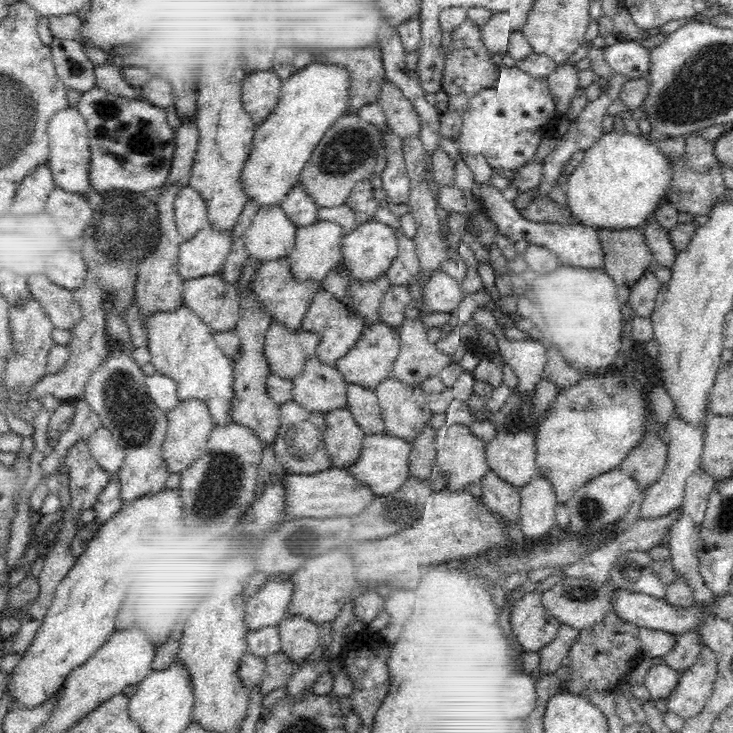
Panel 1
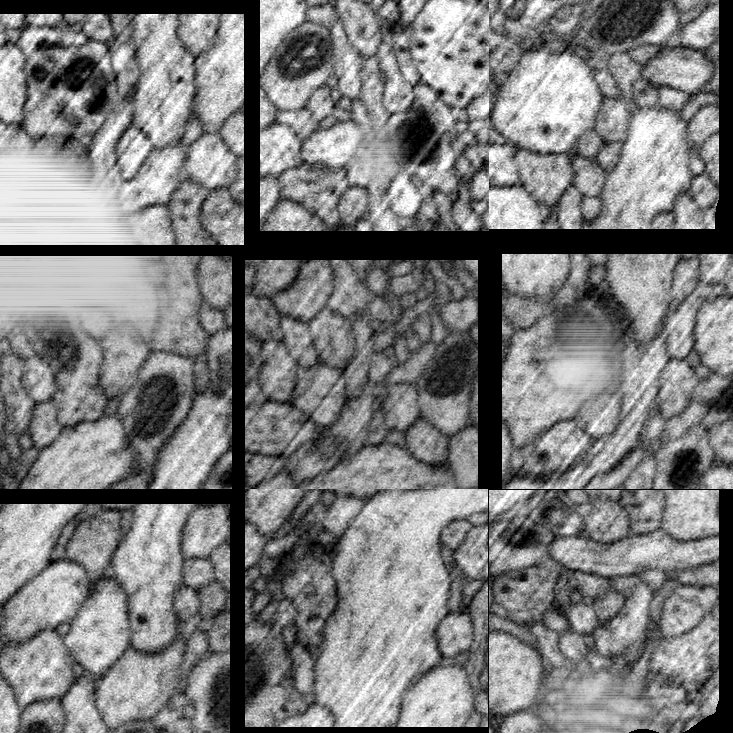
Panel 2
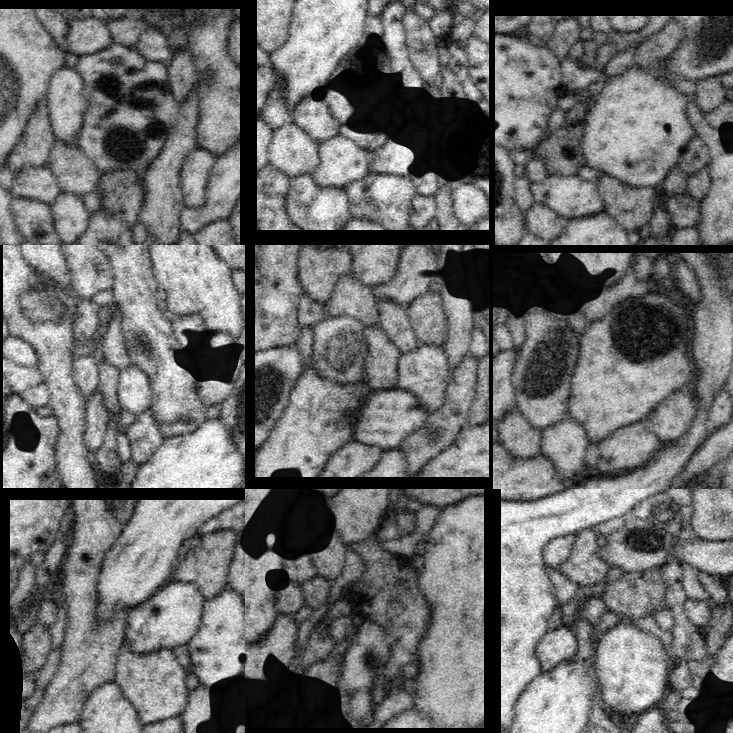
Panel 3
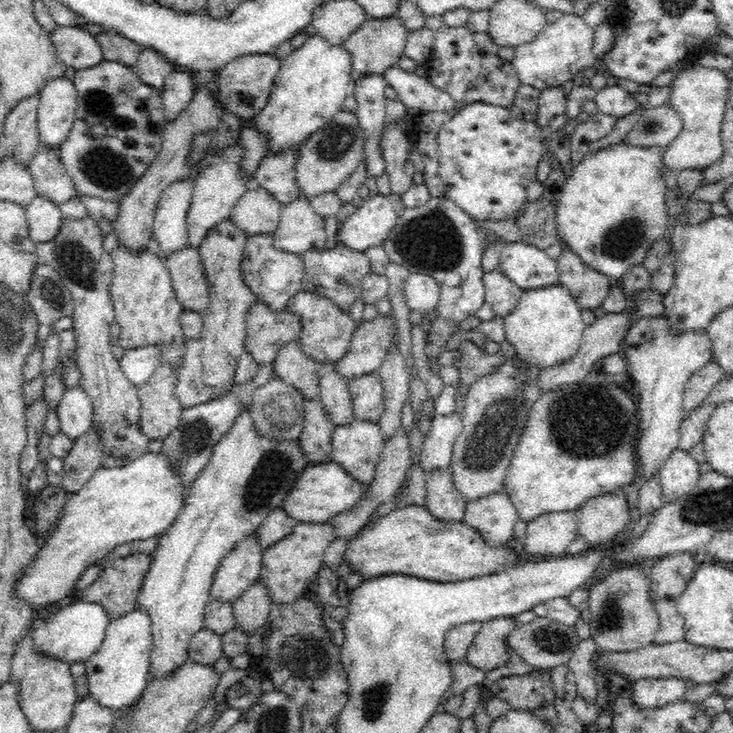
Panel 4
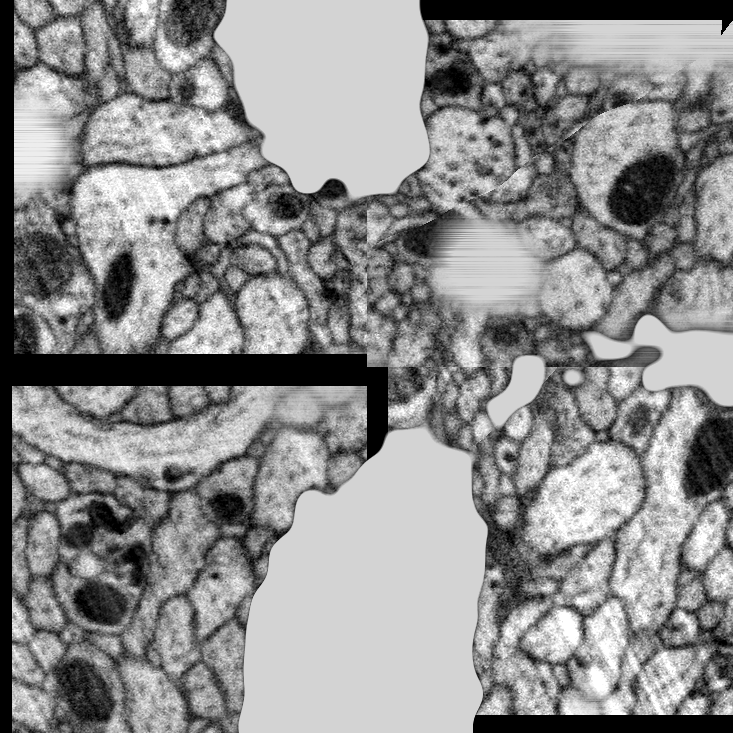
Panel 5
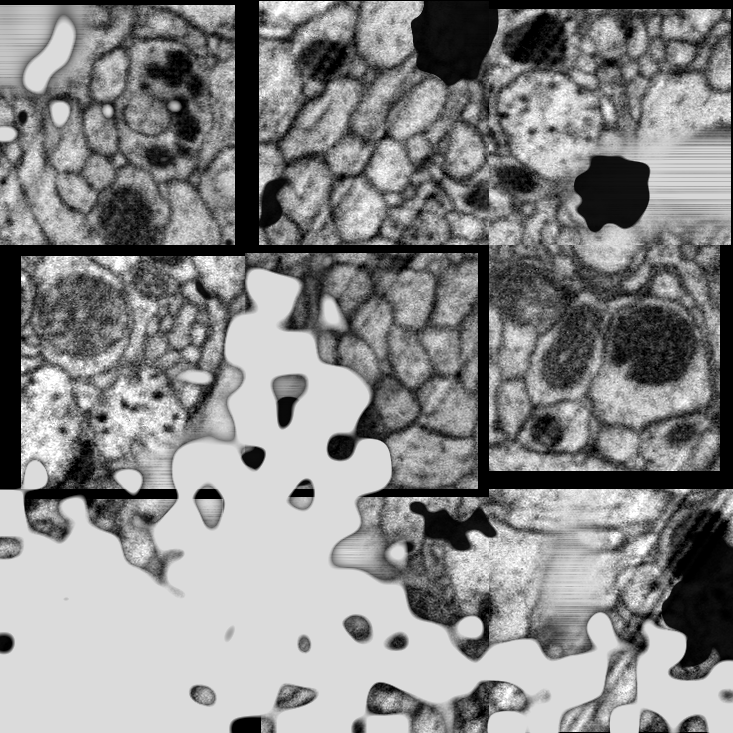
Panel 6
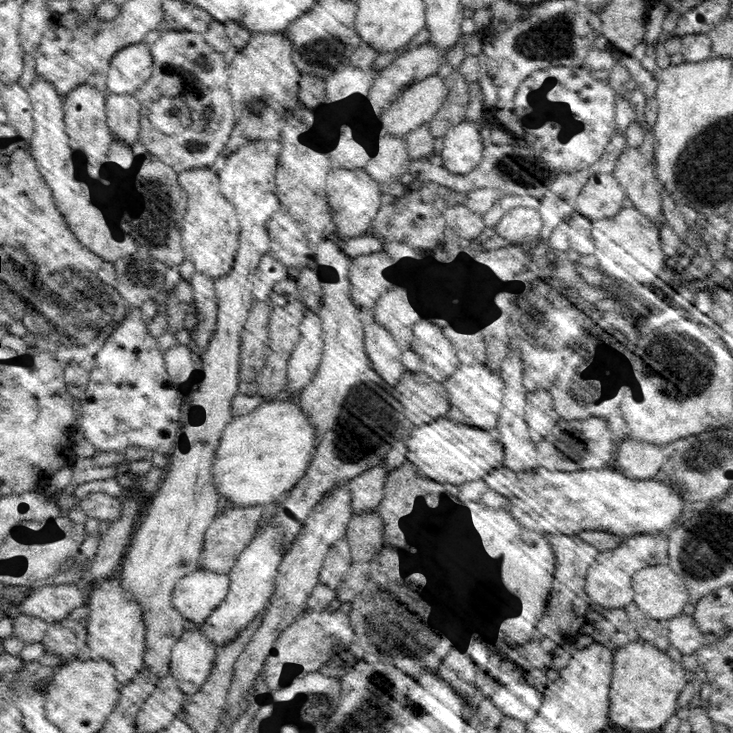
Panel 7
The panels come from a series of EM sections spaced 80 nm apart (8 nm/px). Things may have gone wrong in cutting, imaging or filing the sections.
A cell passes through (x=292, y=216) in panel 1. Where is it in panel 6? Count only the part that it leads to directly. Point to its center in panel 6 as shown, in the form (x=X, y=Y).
(x=390, y=87)

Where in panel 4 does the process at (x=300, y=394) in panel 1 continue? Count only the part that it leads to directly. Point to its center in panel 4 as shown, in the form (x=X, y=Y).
(x=292, y=366)

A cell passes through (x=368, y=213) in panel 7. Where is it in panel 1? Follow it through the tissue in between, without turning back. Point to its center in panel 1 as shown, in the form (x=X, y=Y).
(x=287, y=299)

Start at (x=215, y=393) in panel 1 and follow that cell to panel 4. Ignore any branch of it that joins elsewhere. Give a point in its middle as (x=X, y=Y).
(x=145, y=306)

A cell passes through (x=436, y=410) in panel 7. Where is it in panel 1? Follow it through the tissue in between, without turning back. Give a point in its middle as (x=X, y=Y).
(x=344, y=438)

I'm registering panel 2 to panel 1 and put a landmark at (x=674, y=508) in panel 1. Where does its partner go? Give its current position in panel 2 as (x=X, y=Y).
(x=626, y=458)

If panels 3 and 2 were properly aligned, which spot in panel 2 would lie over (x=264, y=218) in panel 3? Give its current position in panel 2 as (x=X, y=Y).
(x=183, y=222)

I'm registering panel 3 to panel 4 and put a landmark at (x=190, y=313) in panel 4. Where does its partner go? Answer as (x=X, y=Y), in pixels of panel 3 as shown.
(x=237, y=268)

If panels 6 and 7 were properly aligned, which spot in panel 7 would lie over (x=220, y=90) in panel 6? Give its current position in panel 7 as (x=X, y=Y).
(x=239, y=88)

